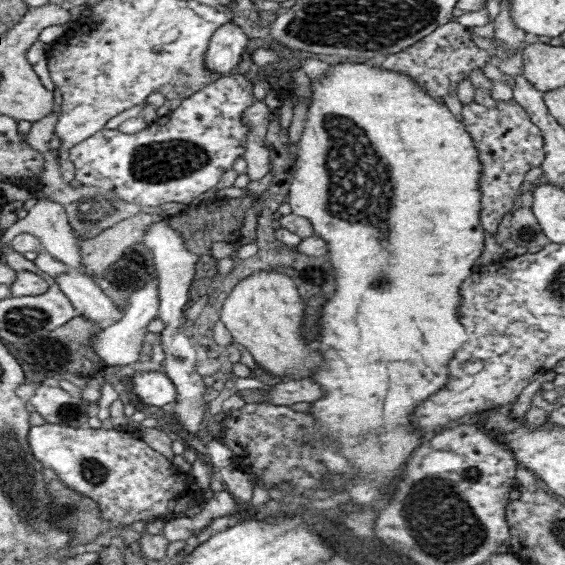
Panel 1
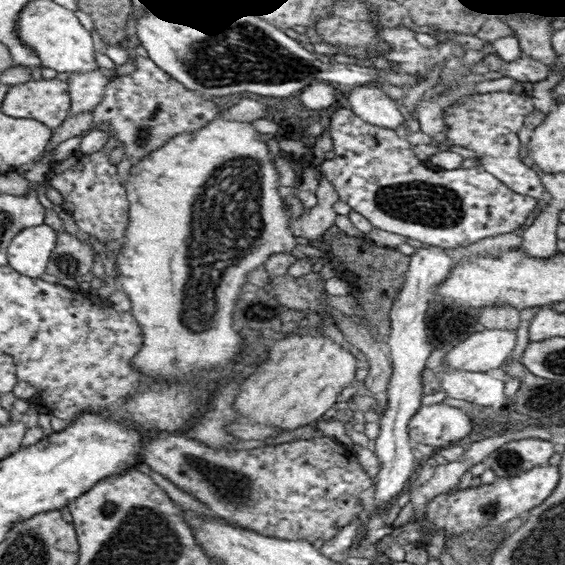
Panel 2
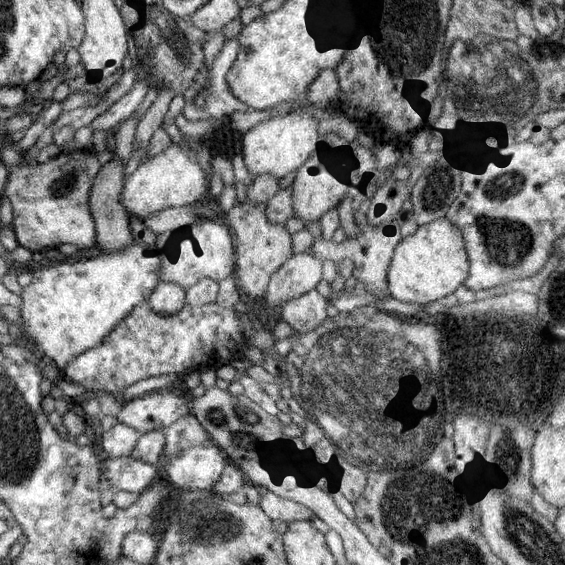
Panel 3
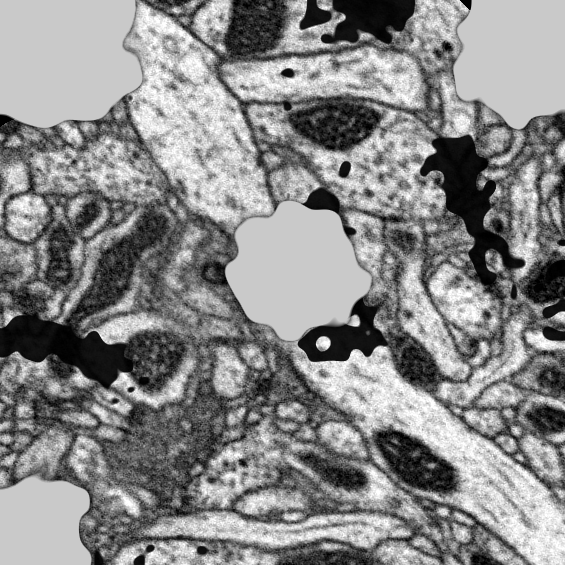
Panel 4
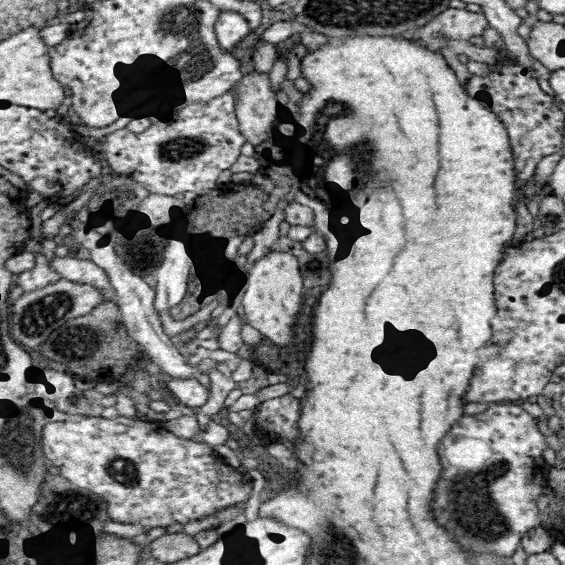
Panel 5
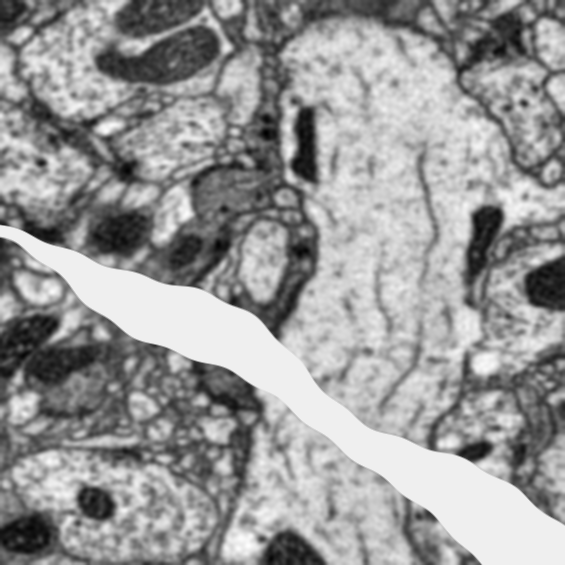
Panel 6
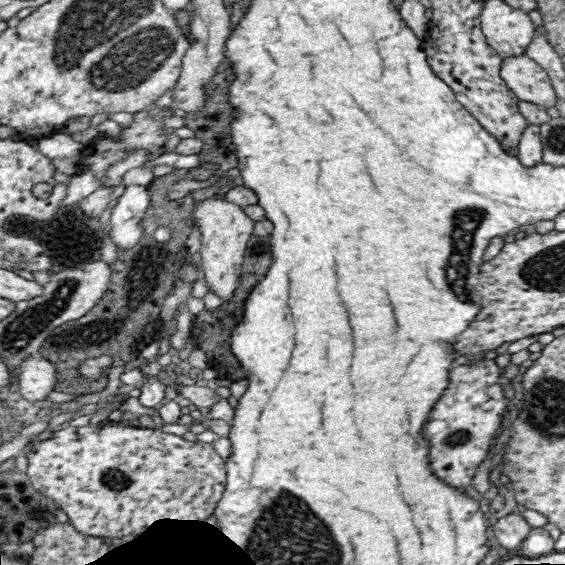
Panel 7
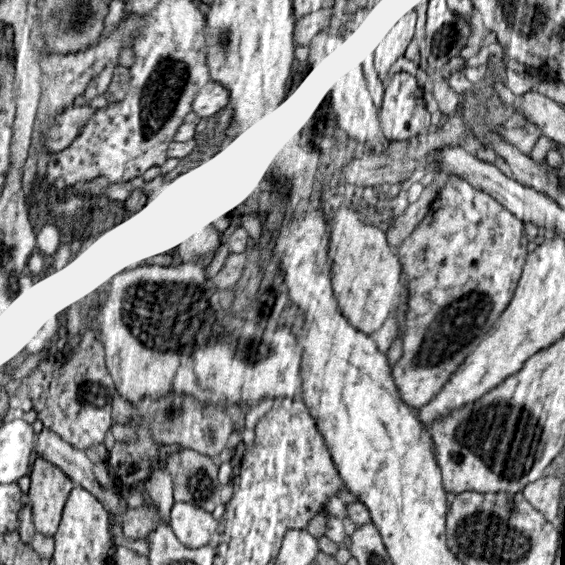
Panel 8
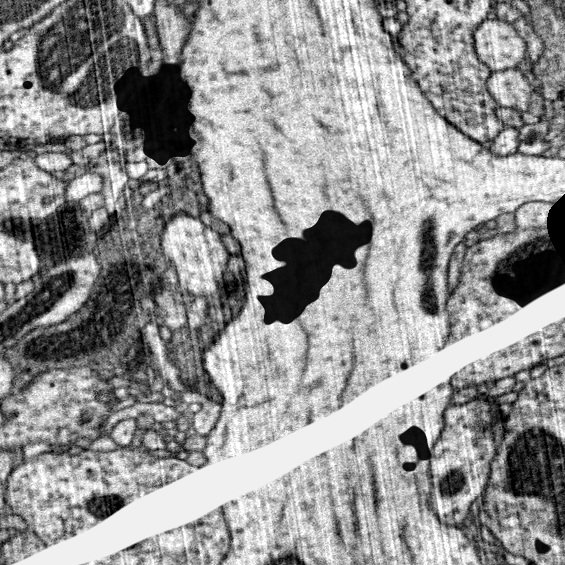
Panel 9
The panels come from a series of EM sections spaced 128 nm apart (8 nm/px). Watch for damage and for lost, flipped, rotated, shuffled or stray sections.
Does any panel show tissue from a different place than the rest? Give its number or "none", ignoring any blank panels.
3

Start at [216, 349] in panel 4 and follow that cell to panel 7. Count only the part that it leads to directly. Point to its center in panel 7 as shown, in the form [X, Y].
[210, 22]

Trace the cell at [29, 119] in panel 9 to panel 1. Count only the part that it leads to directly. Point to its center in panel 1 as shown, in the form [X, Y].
[133, 44]

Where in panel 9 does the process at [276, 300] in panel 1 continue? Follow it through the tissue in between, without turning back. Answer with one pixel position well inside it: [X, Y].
[197, 255]

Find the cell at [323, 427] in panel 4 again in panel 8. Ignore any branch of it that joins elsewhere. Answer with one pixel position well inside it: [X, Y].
[212, 99]

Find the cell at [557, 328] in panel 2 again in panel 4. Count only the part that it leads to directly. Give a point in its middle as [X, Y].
[490, 423]

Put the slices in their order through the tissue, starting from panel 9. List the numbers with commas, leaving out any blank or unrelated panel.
9, 7, 6, 5, 1, 2, 8, 4

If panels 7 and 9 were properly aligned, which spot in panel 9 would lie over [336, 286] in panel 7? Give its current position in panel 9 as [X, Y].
[323, 312]

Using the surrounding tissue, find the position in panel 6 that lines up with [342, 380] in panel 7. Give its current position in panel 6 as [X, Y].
[363, 390]

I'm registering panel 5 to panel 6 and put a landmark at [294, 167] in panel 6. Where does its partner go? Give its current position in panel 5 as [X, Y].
[295, 183]

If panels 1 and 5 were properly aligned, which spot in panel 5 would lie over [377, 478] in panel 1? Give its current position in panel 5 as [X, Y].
[401, 468]

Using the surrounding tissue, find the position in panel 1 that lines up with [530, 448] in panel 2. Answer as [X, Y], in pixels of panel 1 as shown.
[55, 405]

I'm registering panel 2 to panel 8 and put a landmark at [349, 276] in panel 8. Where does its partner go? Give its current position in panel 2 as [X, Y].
[277, 390]

